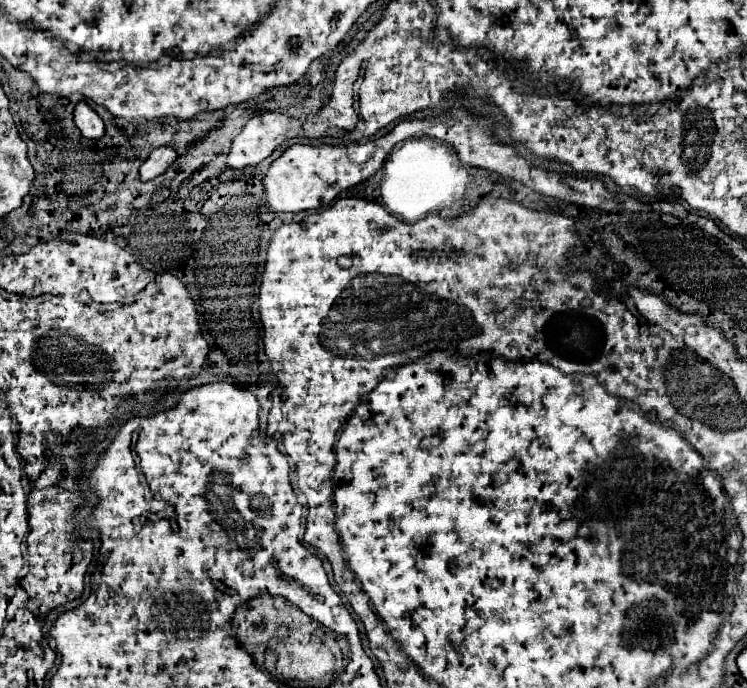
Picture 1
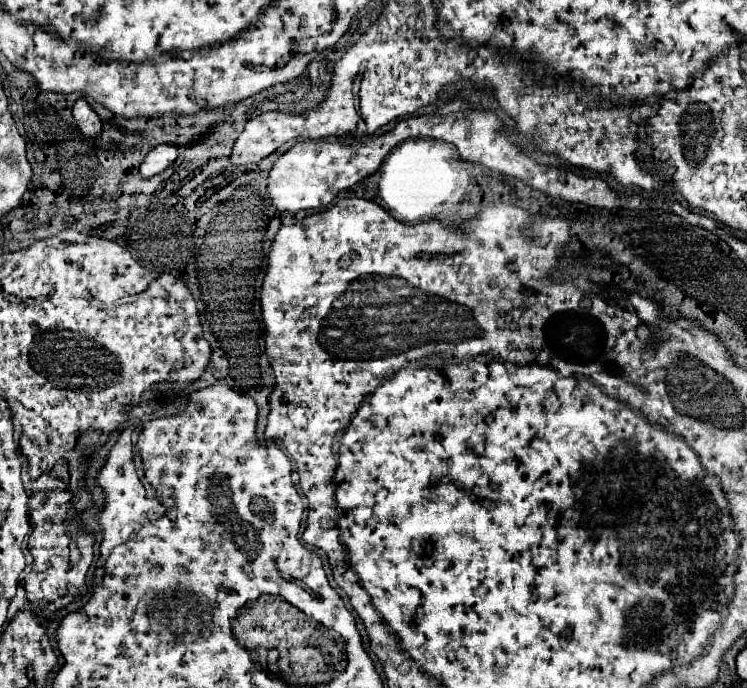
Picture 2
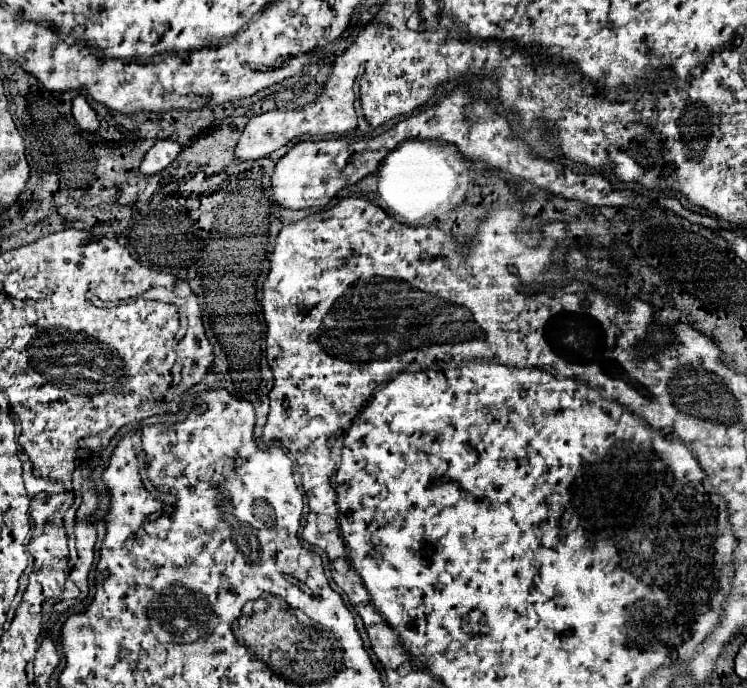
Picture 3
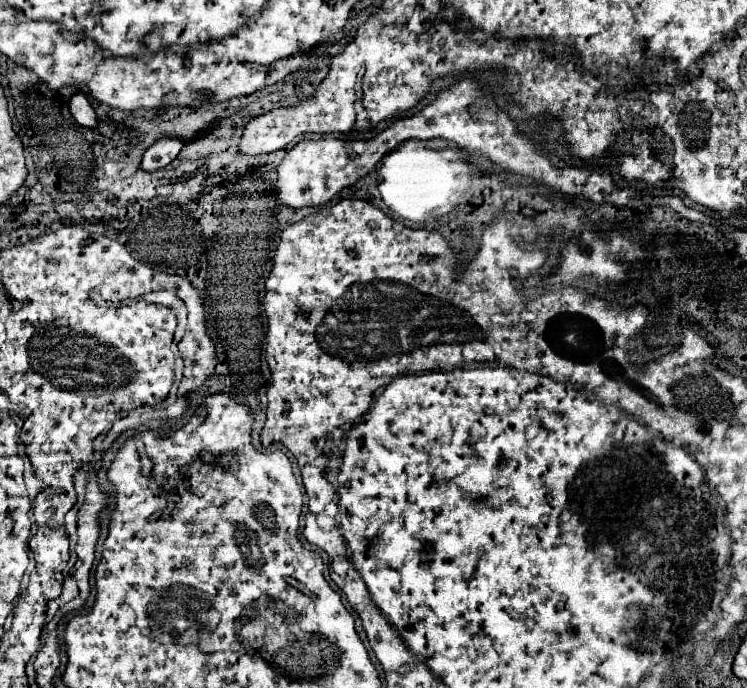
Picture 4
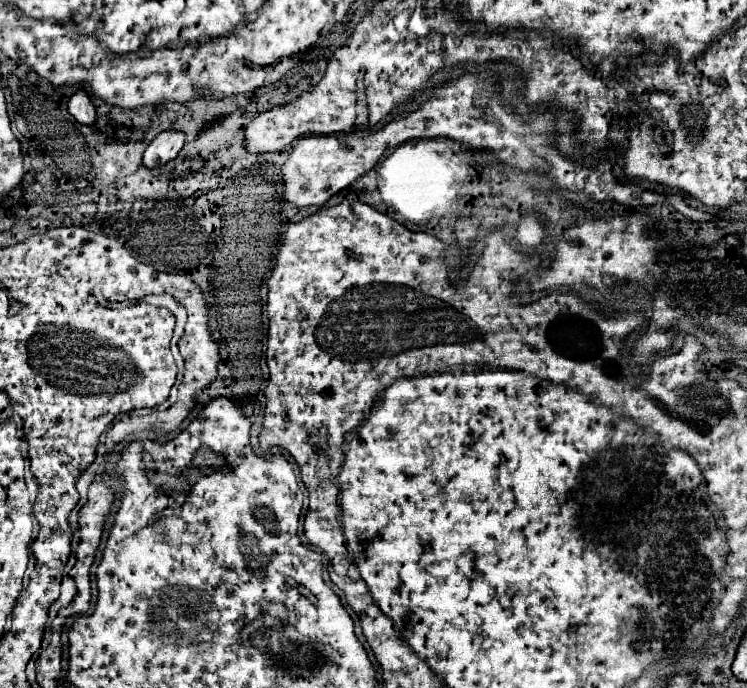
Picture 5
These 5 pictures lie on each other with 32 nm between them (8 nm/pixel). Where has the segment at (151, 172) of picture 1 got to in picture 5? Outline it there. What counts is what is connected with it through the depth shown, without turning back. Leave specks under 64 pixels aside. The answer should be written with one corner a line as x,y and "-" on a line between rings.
162,132
158,134
152,144
144,152
144,166
146,168
160,168
174,160
178,152
184,146
184,134
182,132

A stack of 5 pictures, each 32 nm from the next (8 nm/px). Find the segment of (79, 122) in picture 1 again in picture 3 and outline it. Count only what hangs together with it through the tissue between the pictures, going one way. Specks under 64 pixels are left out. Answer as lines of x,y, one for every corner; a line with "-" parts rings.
76,96
72,102
72,116
76,118
80,130
94,134
100,128
100,120
96,116
96,112
90,108
90,104
86,102
84,96

